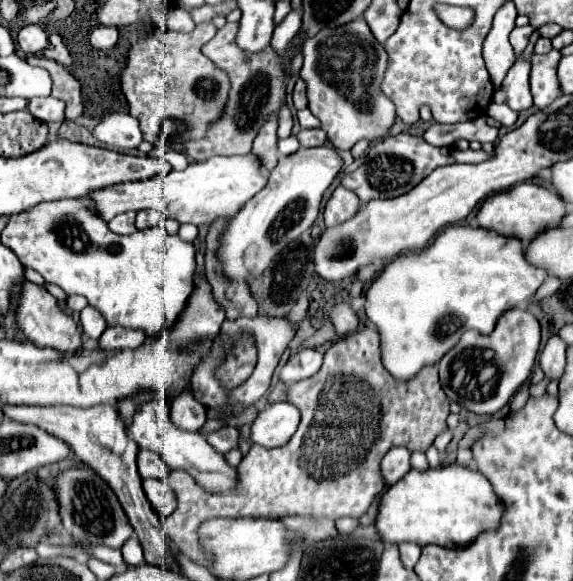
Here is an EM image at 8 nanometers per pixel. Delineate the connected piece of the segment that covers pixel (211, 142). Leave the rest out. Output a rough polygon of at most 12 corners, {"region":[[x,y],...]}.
{"region":[[226,23],[202,53],[232,81],[208,137],[188,141],[194,161],[252,151],[284,101],[284,59],[236,47]]}

